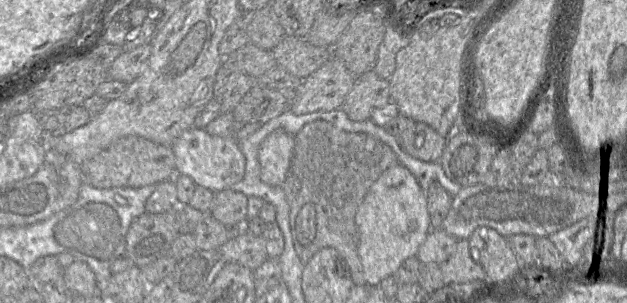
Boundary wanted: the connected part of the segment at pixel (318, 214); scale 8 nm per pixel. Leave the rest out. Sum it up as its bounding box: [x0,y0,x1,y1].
[282,120,400,286]

